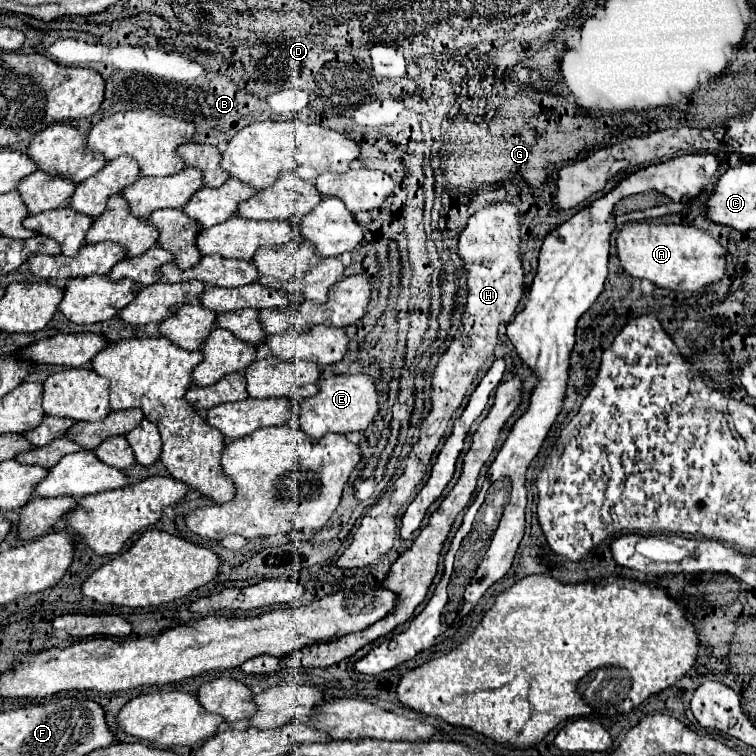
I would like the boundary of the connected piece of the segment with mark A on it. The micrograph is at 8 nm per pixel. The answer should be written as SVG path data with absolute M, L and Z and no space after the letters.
M630 222L618 232L616 250L622 268L630 276L650 280L658 288L694 292L726 274L724 248L710 234L686 224Z

